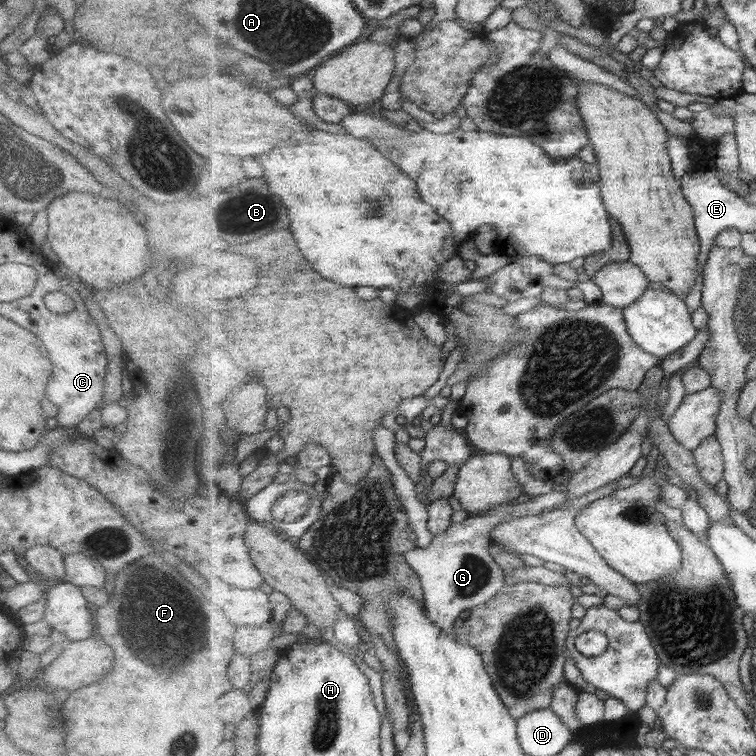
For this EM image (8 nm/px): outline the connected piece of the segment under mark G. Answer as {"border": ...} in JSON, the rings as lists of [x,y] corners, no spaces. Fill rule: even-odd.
{"border":[[[568,488],[551,490],[544,495],[534,498],[525,498],[513,504],[490,508],[481,514],[468,517],[465,520],[453,523],[443,534],[435,536],[429,548],[417,547],[406,552],[407,563],[414,568],[421,578],[422,588],[426,599],[427,613],[435,626],[447,635],[456,637],[453,624],[463,610],[482,606],[492,600],[506,585],[504,570],[489,554],[491,546],[491,532],[499,522],[519,516],[539,516],[559,508],[567,502]]]}

